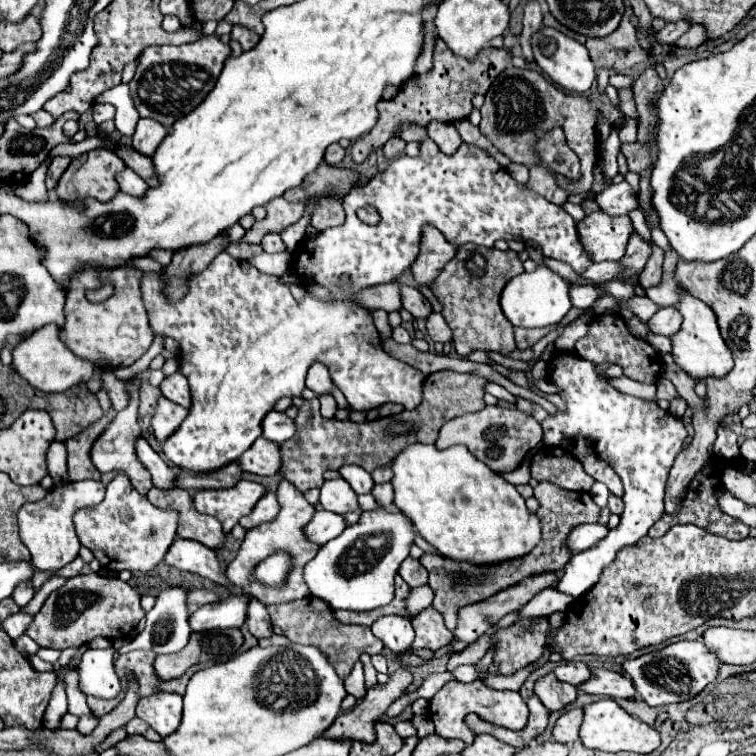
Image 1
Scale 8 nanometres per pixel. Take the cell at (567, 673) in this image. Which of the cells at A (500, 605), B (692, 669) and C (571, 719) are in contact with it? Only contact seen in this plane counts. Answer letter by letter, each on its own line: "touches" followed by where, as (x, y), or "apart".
A: apart
B: apart
C: apart

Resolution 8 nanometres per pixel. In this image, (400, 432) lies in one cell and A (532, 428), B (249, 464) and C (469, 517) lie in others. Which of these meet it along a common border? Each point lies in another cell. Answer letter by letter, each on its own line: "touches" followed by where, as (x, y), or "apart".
A: touches (456, 418)
B: touches (279, 458)
C: touches (410, 444)

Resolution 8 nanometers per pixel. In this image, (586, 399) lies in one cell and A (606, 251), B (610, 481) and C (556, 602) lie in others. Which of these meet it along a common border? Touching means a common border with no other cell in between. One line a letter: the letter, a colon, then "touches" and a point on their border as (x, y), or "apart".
A: apart
B: touches (612, 469)
C: touches (564, 591)

